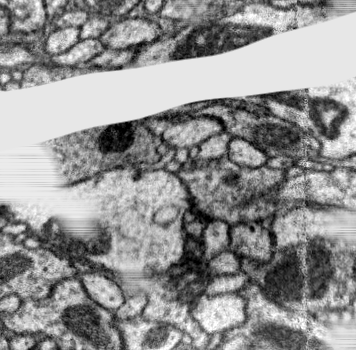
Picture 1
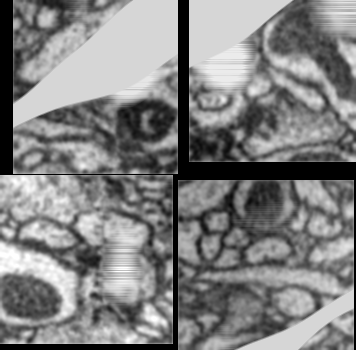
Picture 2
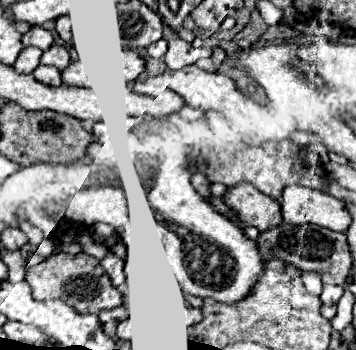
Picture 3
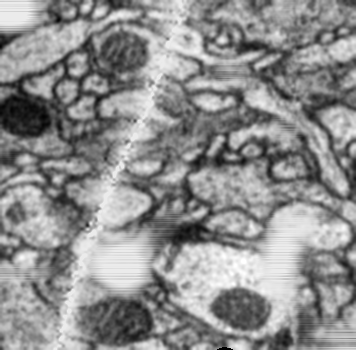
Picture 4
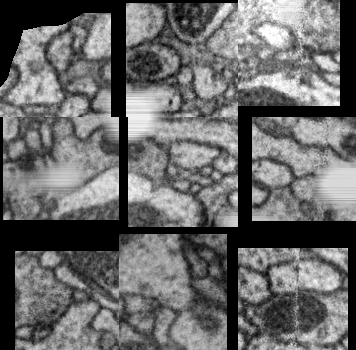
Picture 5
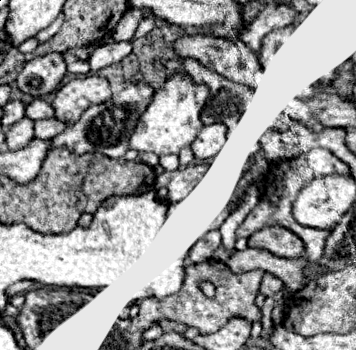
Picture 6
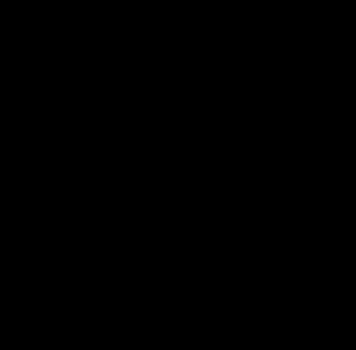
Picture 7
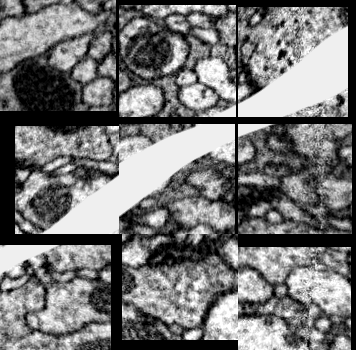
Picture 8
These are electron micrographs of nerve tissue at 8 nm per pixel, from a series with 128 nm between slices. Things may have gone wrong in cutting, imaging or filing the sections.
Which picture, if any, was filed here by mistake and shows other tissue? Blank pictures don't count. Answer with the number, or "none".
none

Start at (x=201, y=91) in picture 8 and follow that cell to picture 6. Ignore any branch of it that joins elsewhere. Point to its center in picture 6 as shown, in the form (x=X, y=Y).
(x=105, y=55)

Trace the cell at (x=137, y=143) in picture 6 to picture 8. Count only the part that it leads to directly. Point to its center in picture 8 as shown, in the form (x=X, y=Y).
(x=129, y=149)

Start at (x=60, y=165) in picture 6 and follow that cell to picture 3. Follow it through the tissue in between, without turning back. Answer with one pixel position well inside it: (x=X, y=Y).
(x=28, y=136)

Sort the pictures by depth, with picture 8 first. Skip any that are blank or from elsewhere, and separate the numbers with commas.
8, 4, 2, 3, 5, 1, 6

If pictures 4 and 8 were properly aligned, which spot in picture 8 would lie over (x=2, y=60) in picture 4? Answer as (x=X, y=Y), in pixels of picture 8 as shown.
(x=19, y=32)

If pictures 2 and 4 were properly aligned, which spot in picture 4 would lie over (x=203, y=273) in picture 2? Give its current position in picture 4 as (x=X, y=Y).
(x=57, y=121)

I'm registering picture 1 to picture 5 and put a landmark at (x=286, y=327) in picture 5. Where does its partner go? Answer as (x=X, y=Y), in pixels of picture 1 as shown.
(x=296, y=288)

